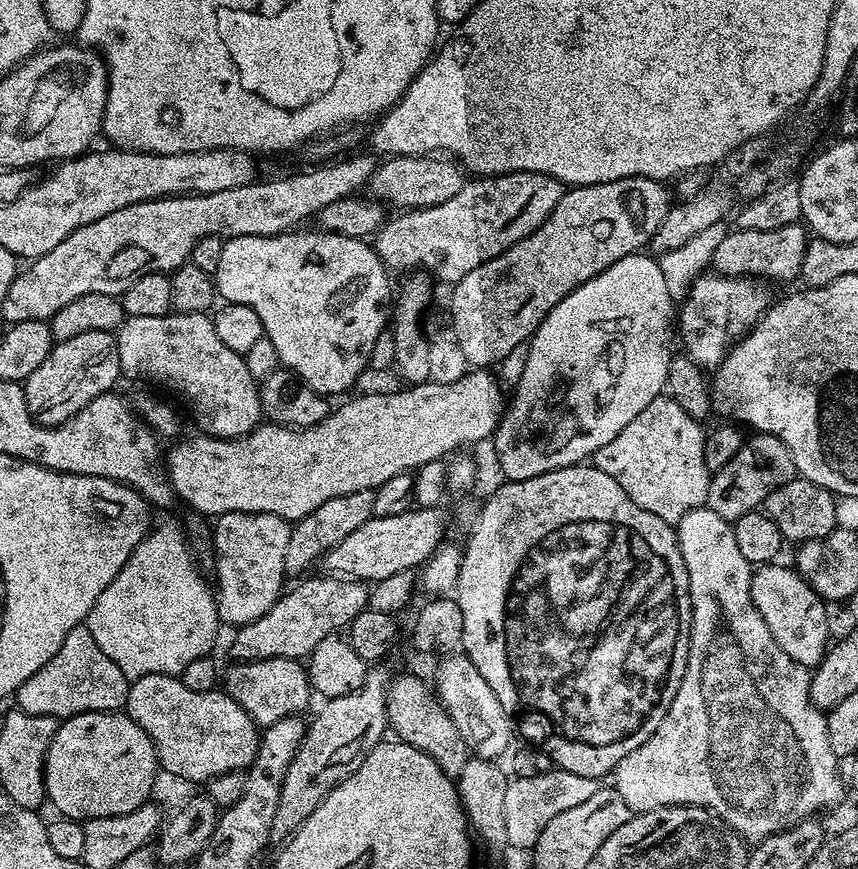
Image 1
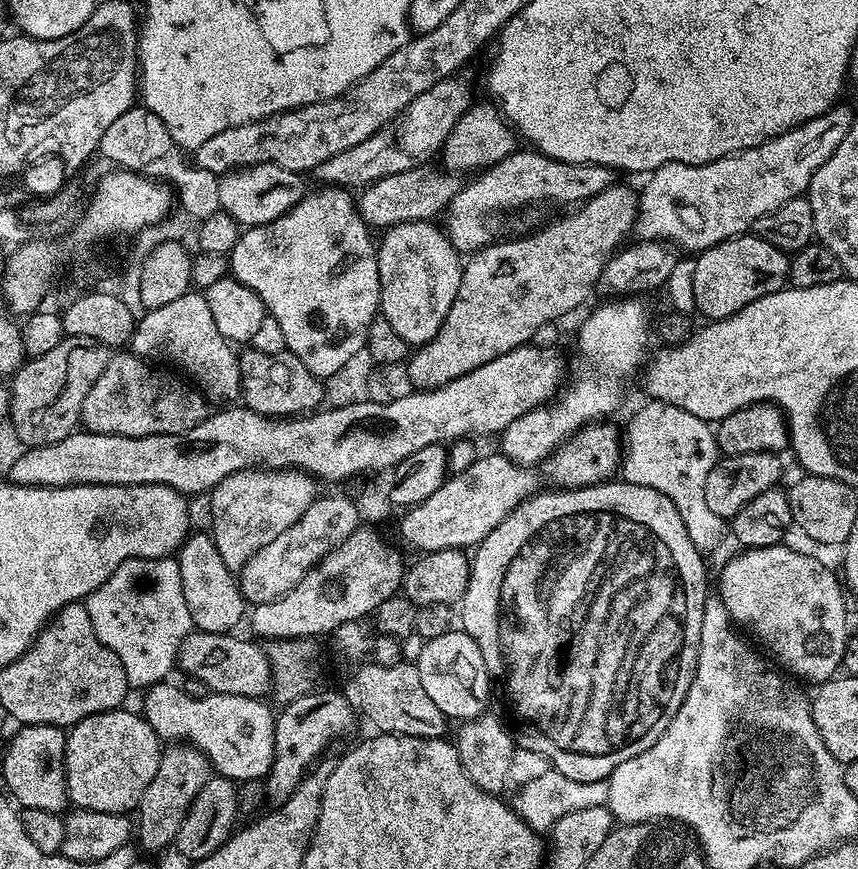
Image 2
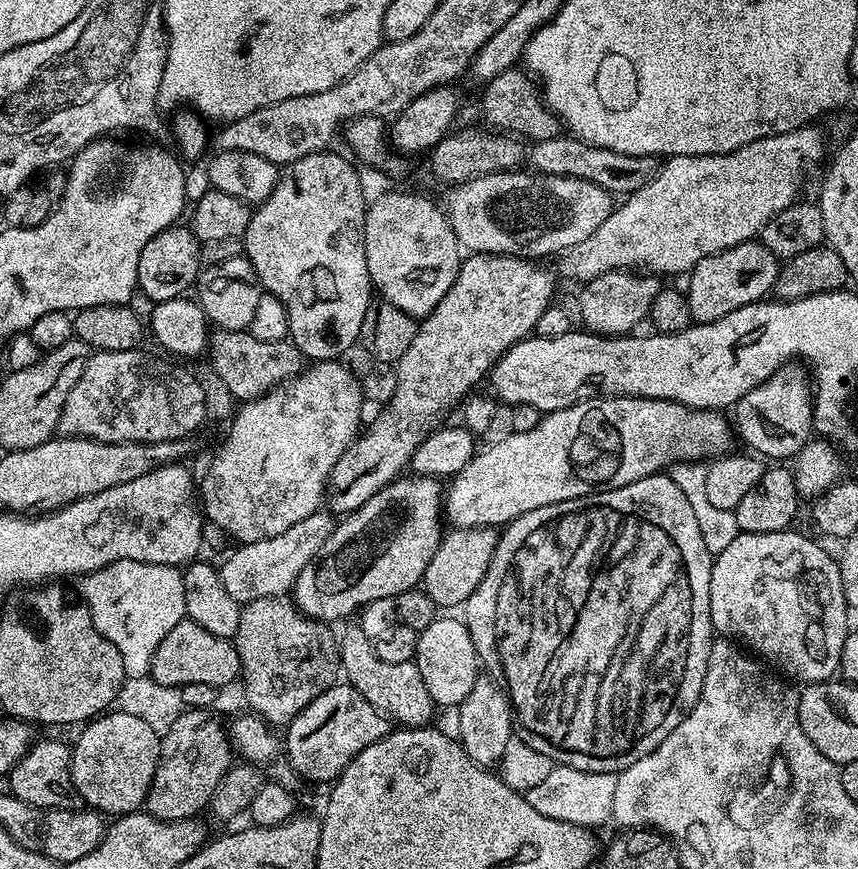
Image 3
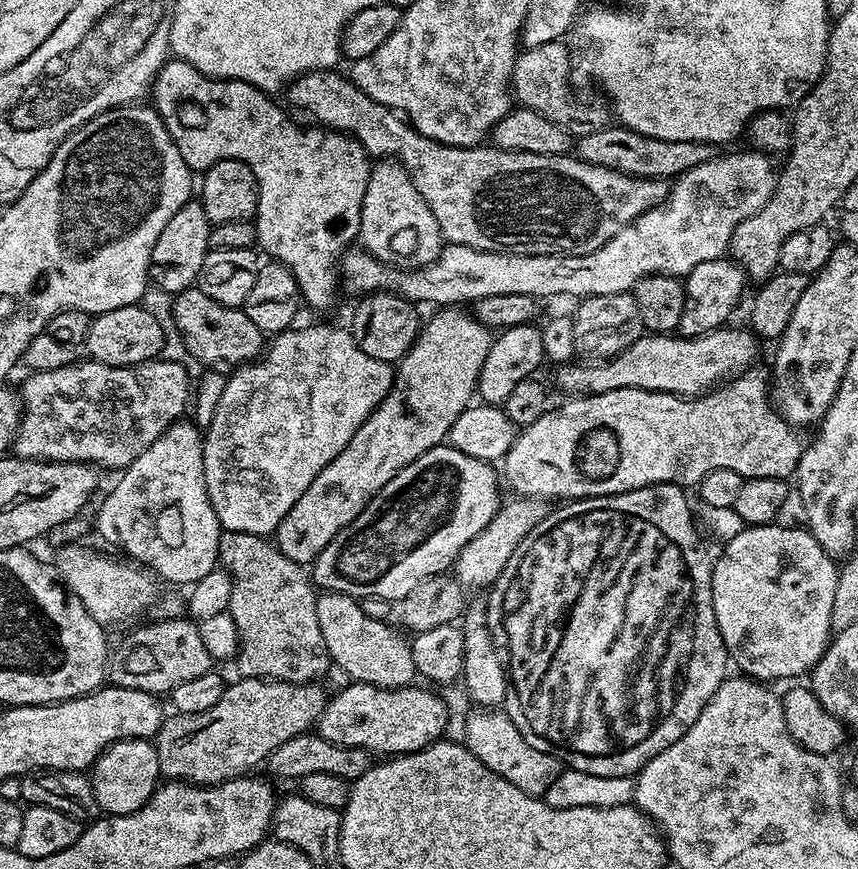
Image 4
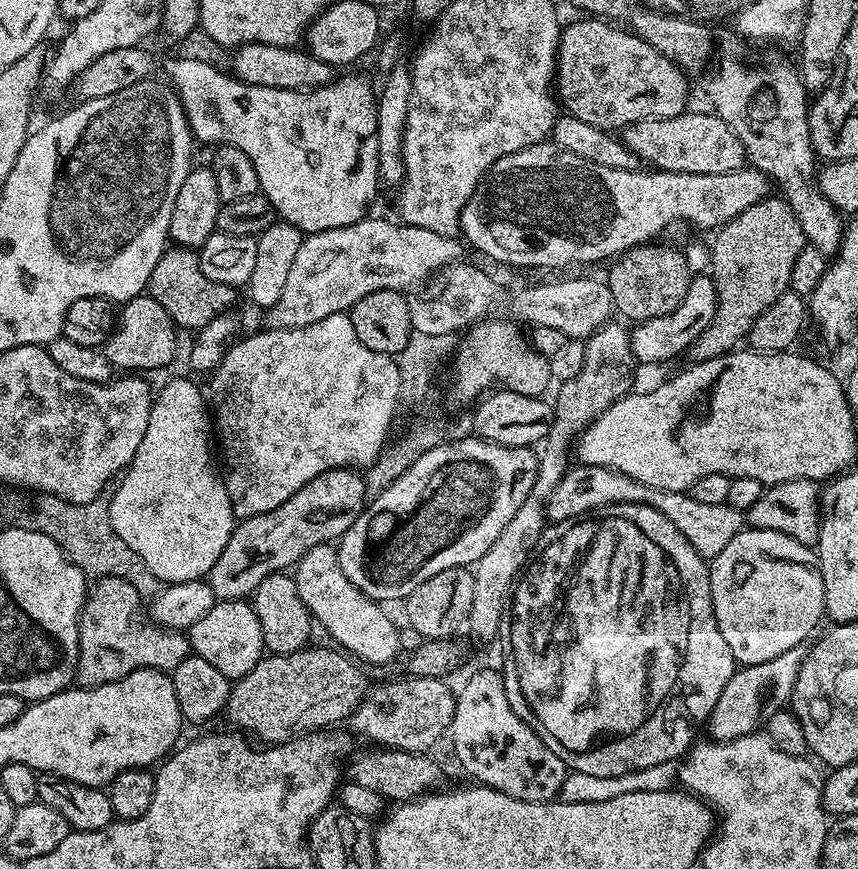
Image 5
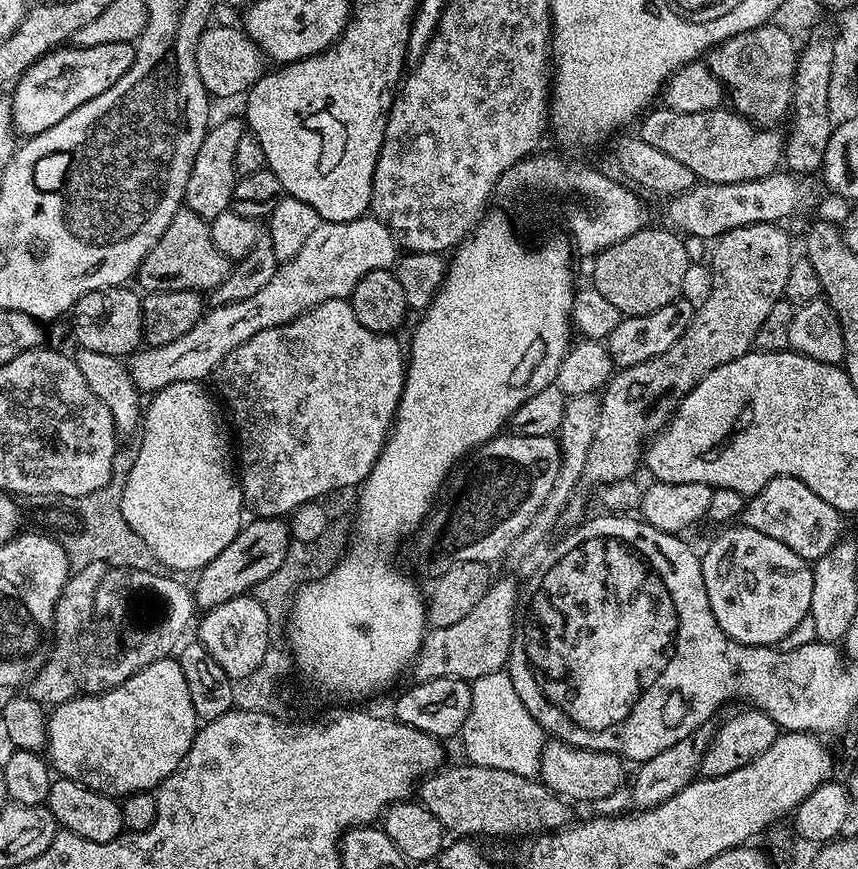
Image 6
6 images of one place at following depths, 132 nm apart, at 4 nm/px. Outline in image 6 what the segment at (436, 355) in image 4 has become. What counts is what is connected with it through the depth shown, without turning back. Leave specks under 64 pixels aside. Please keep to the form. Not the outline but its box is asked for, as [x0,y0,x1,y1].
[194,518,290,610]

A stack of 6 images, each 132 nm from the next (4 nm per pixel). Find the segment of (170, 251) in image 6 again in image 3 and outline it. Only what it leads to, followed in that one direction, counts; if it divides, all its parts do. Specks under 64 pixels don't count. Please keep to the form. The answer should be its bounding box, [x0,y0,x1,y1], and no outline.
[210,330,306,401]

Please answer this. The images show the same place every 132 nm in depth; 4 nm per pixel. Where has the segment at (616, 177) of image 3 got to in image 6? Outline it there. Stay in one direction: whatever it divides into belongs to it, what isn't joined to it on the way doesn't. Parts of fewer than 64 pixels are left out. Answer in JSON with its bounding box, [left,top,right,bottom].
[639,106,785,184]

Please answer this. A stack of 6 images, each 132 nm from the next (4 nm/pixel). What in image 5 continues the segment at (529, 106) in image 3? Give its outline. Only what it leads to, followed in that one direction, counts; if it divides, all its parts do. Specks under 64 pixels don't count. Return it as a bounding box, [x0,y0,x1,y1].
[554,18,690,133]

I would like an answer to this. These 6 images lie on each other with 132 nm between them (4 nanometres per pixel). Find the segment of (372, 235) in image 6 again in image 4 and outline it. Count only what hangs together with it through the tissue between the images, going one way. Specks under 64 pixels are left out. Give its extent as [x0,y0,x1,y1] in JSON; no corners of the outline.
[338,152,778,306]

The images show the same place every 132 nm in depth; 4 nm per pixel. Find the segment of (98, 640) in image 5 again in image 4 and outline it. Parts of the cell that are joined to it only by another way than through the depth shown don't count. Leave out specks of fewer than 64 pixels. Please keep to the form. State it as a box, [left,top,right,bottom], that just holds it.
[107,619,213,694]

